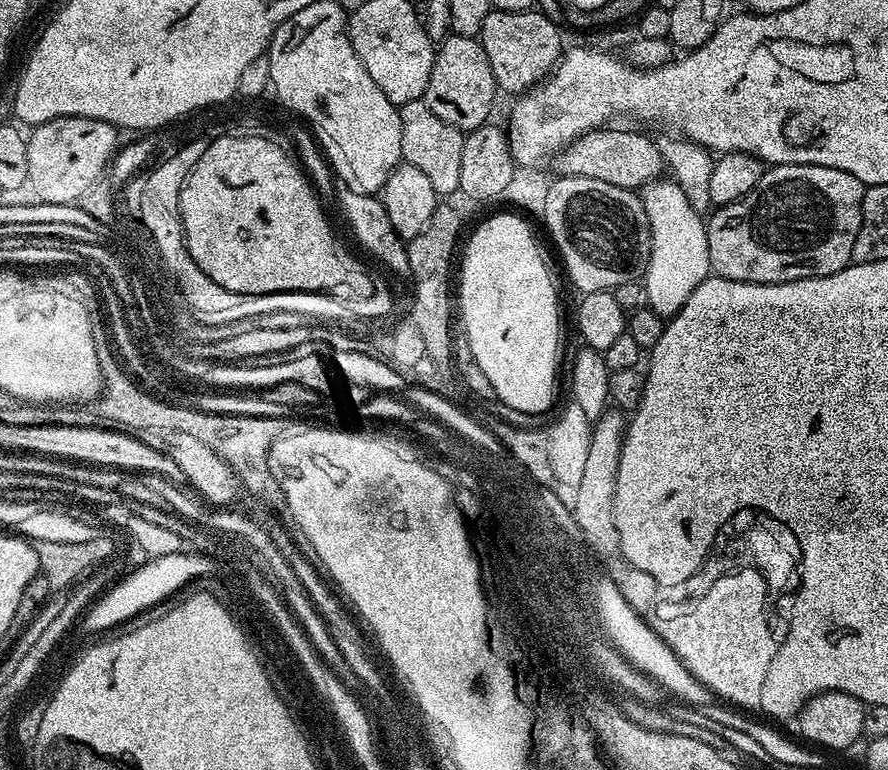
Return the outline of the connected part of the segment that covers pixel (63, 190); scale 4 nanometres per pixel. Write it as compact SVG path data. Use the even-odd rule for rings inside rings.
M81 116L54 118L45 124L35 125L28 136L30 170L28 184L46 204L75 202L91 184L105 175L104 167L117 155L118 129L110 122Z

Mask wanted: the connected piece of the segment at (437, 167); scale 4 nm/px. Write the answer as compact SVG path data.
M423 98L401 104L399 109L402 122L403 163L414 166L414 170L422 170L430 186L434 186L437 197L448 198L451 192L459 193L465 133L450 126L450 122L442 122L442 118L438 118L438 114L430 110Z

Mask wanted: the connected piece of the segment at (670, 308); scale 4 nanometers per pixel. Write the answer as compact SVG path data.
M661 178L644 185L642 199L650 226L650 258L648 259L648 269L645 270L642 277L644 298L647 307L652 308L662 317L671 318L675 312L682 310L686 298L690 298L690 294L694 294L696 287L703 280L707 280L712 272L706 220L701 213L696 212L694 206L687 200L672 178Z

